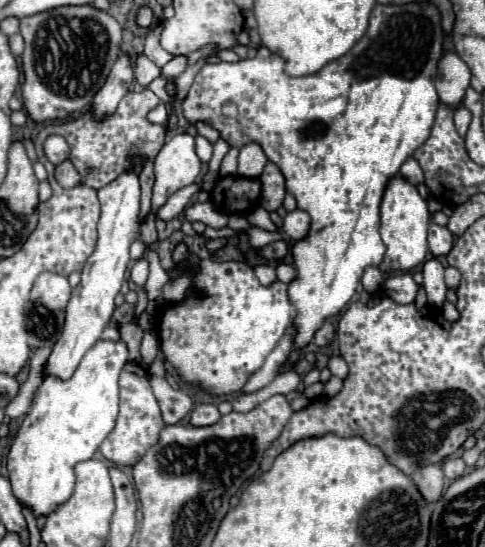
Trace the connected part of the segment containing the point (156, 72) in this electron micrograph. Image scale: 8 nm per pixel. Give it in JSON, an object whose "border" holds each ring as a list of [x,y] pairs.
{"border":[[[140,54],[136,58],[136,66],[134,66],[134,78],[136,78],[136,82],[142,84],[142,86],[148,86],[158,76],[160,76],[160,68],[154,62],[150,62],[144,54]]]}

